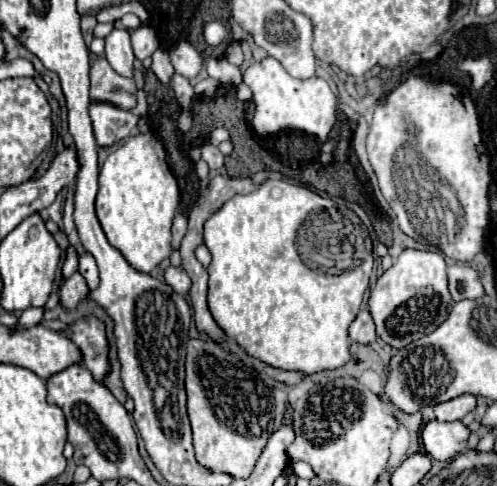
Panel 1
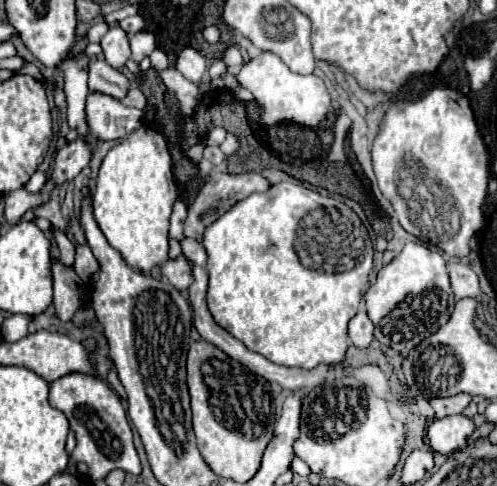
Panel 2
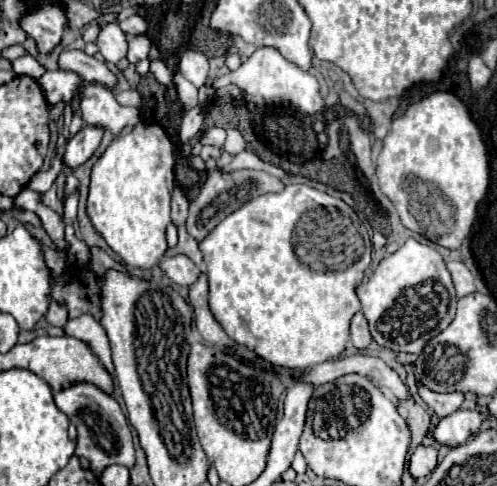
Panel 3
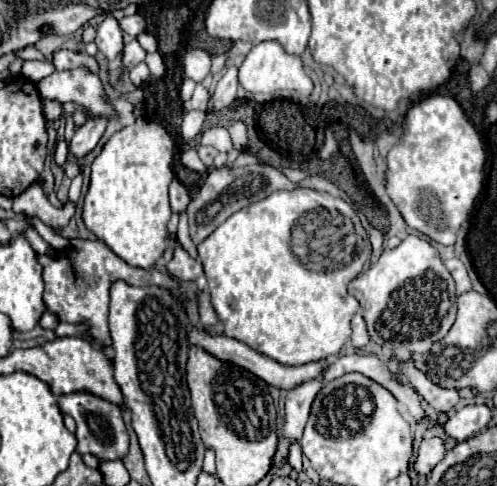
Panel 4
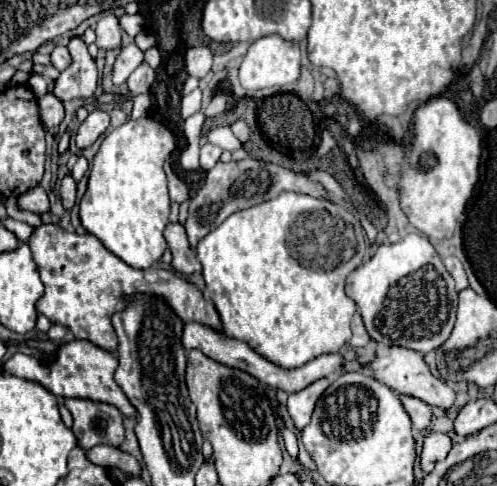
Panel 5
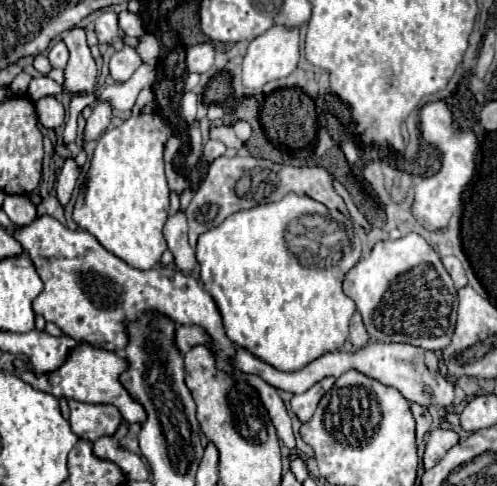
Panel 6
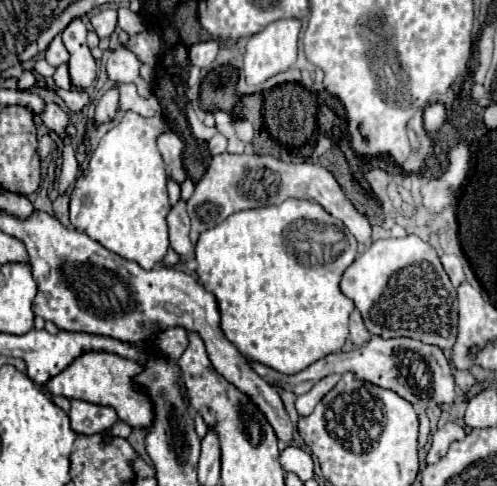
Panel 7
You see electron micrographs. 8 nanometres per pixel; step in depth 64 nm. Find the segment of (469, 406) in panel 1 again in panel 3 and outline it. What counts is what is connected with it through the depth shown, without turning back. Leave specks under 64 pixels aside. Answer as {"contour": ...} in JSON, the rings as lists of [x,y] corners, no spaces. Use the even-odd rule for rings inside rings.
{"contour":[[[420,380],[416,382],[418,384],[418,390],[420,390],[420,398],[434,410],[436,416],[448,416],[452,414],[454,410],[460,408],[462,400],[464,400],[464,394],[462,392],[448,392],[448,394],[436,394],[432,392],[430,388],[424,388],[424,384],[420,384]]]}

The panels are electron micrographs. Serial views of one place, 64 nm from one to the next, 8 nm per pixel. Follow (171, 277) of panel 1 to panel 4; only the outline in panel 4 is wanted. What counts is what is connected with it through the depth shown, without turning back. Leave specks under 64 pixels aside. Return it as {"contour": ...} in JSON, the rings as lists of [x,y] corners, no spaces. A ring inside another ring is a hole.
{"contour":[[[174,238],[172,240],[174,246],[174,258],[166,264],[168,272],[178,278],[178,280],[196,280],[202,276],[202,264],[198,260],[194,260],[184,248],[182,244]]]}

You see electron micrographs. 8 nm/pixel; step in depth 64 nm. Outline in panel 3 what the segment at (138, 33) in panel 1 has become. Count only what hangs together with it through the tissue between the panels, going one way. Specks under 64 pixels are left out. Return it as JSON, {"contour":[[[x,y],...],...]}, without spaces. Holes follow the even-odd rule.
{"contour":[[[132,36],[128,42],[128,62],[136,64],[144,58],[148,58],[148,48],[150,48],[150,40],[146,36]]]}

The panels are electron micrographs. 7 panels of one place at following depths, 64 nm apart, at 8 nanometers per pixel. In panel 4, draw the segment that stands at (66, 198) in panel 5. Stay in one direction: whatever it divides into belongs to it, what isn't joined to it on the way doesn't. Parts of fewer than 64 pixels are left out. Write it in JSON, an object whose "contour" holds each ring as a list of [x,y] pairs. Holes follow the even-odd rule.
{"contour":[[[30,186],[28,190],[24,190],[20,196],[14,198],[14,208],[12,208],[16,214],[34,214],[38,216],[44,224],[52,226],[54,230],[60,230],[68,224],[68,220],[74,216],[74,202],[66,200],[64,208],[54,208],[42,186]]]}

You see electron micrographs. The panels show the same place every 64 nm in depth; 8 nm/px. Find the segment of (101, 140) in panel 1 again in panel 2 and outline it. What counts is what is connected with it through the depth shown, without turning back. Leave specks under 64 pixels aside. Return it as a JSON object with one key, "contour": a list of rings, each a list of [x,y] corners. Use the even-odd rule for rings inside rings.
{"contour":[[[90,92],[86,100],[86,120],[90,134],[98,140],[118,140],[142,126],[144,112],[124,106],[118,98]]]}

